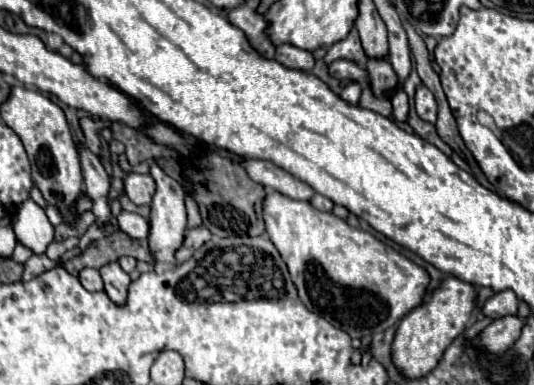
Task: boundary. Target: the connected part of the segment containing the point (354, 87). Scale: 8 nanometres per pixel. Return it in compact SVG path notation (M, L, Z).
M348 83L344 89L342 89L342 93L340 93L340 97L344 99L344 101L348 101L348 103L352 103L352 105L358 105L358 99L360 99L360 85L358 83Z

